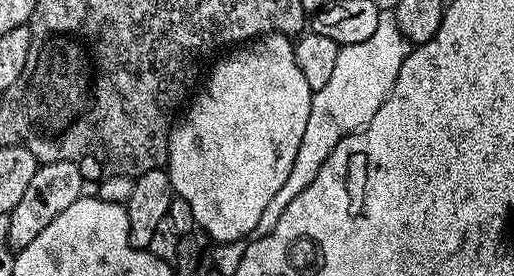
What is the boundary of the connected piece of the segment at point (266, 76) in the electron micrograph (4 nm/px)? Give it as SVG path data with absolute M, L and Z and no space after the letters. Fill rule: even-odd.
M263 34L260 38L255 38L231 49L227 54L230 55L227 58L220 59L215 64L214 71L211 72L210 79L206 82L206 87L198 95L196 95L197 93L193 95L193 98L195 97L194 103L192 103L192 98L189 105L185 107L185 110L187 109L186 119L183 122L181 119L170 131L170 161L168 163L170 183L175 195L186 200L188 208L192 208L195 227L207 234L211 243L214 244L218 244L218 242L238 242L241 238L246 237L246 239L249 239L259 229L257 226L261 224L266 209L273 204L274 197L286 190L286 181L292 172L292 164L296 164L296 152L300 152L300 139L304 137L304 127L308 124L308 112L310 111L310 99L312 97L312 91L308 88L308 80L304 80L300 67L296 64L294 42L287 35Z

